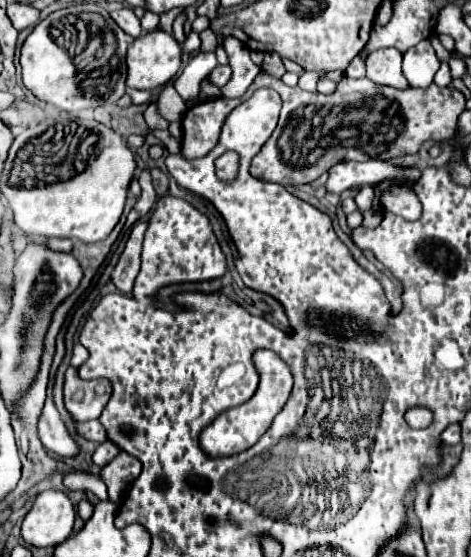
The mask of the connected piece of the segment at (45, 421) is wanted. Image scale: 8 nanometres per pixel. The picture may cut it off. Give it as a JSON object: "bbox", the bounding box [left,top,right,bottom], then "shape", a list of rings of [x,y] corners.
{"bbox":[38,401,78,457],"shape":[[[44,401],[42,415],[38,419],[38,439],[48,451],[54,451],[60,457],[72,457],[78,453],[78,445],[64,427],[52,401]]]}

